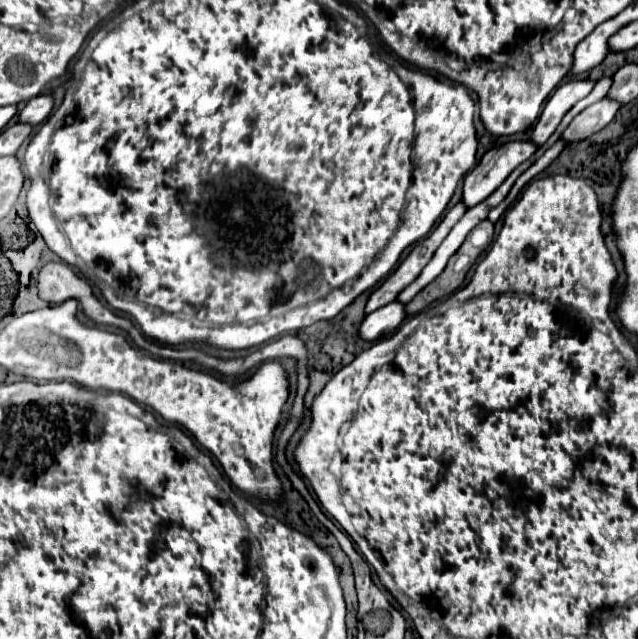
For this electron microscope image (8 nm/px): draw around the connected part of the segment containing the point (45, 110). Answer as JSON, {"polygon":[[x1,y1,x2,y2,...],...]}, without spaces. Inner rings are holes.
{"polygon":[[39,95,39,97,31,99,27,103,27,107,19,113,19,121,41,125,43,121,47,121,51,111,53,111,53,97,51,95]]}

